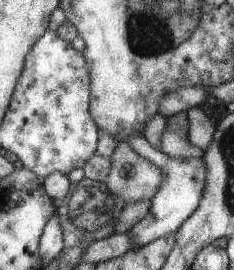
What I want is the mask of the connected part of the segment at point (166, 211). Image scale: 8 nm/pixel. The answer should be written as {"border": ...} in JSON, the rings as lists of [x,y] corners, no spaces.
{"border":[[[139,133],[129,137],[126,143],[134,153],[153,163],[161,171],[161,175],[163,175],[155,195],[149,199],[147,213],[145,213],[143,219],[126,232],[131,235],[134,248],[139,248],[159,237],[174,233],[179,228],[179,225],[195,212],[203,193],[203,187],[205,187],[207,169],[205,169],[205,165],[203,165],[203,161],[200,158],[173,158],[158,152],[149,146],[149,143]]]}

